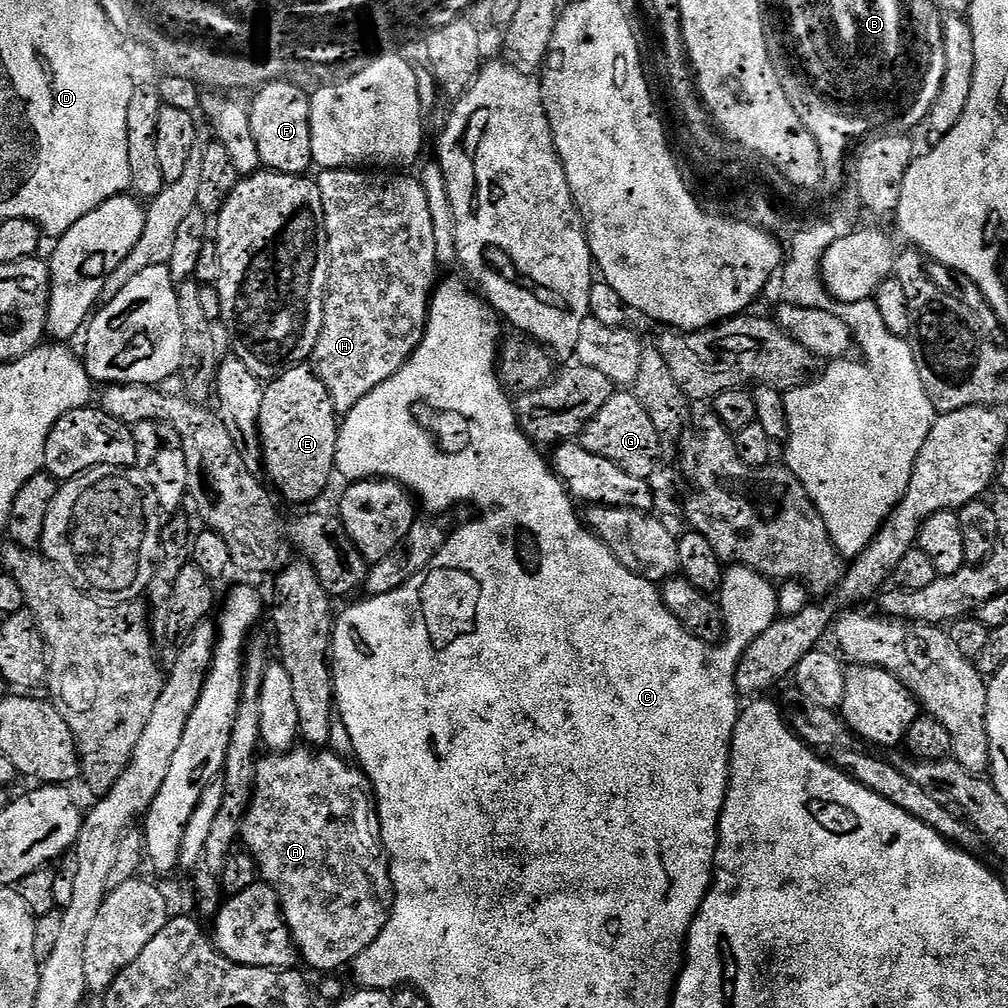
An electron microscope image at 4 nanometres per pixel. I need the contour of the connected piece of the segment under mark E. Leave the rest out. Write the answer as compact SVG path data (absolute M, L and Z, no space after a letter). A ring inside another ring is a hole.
M307 363L294 364L291 368L285 368L279 376L267 381L264 397L262 398L262 410L260 411L260 455L262 457L262 468L272 479L271 487L277 493L281 492L292 504L308 504L311 500L316 500L328 488L332 476L336 472L336 447L338 446L338 434L340 433L340 424L334 410L334 402L330 402L330 394L326 394L326 386L322 386L322 378L316 376L315 371Z

